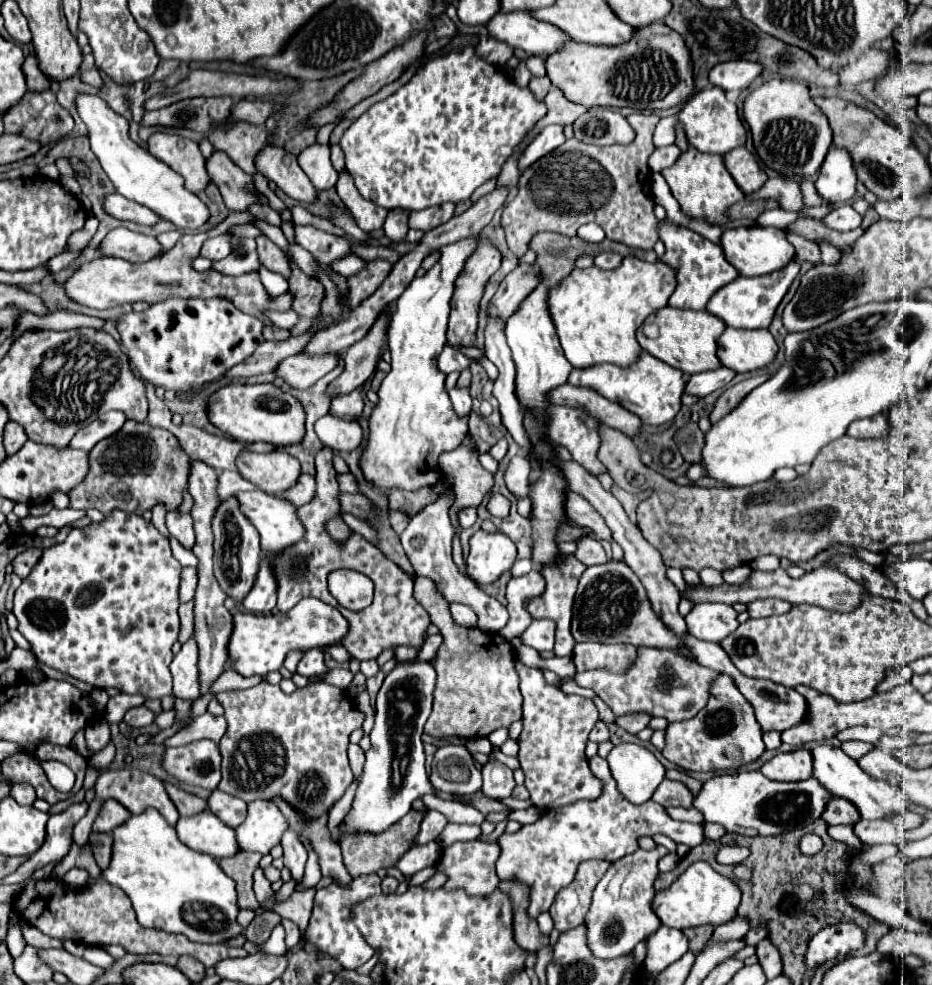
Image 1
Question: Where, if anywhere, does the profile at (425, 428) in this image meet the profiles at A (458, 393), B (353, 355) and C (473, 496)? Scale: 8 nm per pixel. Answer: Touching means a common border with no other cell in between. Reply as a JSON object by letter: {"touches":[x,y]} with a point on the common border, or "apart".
{"A":{"touches":[453,407]},"B":{"touches":[387,329]},"C":{"touches":[439,457]}}

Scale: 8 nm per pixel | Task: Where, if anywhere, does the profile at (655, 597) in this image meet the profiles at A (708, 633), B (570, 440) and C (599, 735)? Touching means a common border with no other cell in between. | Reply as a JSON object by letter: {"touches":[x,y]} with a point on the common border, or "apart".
{"A":{"touches":[685,623]},"B":{"touches":[585,468]},"C":"apart"}

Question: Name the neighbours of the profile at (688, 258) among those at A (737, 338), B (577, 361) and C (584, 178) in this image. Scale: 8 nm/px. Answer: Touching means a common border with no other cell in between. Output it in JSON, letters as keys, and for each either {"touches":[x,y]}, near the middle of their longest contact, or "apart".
{"A":"apart","B":{"touches":[675,278]},"C":{"touches":[658,230]}}

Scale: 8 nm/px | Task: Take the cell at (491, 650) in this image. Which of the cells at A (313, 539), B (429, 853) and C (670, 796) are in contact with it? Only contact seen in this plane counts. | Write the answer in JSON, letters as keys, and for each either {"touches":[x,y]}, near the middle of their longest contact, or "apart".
{"A":{"touches":[419,601]},"B":"apart","C":"apart"}

